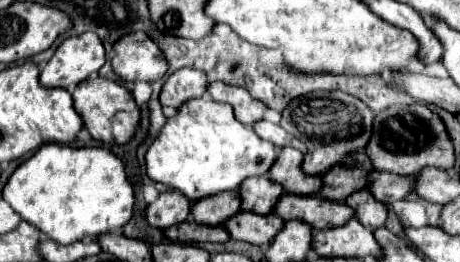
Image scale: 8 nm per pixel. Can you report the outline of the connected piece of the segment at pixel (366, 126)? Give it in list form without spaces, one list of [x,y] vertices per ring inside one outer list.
[[[341,91],[323,95],[317,93],[317,99],[305,95],[293,99],[283,109],[281,127],[307,145],[309,151],[303,157],[303,171],[309,175],[323,175],[343,155],[363,151],[365,143],[369,141],[369,135],[373,133],[373,111],[363,101]]]

